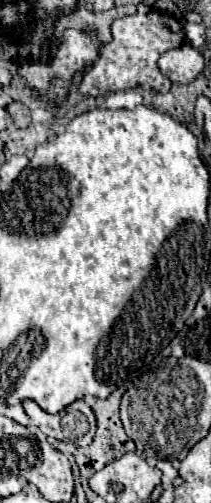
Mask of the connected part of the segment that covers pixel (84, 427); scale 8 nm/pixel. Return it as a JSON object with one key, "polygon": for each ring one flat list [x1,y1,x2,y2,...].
{"polygon":[[23,400,23,408,33,426,37,426,47,436,59,438,61,442,75,442,77,446,89,446,95,436,97,420,85,400,75,400,59,414,41,412,41,406,33,400]]}

